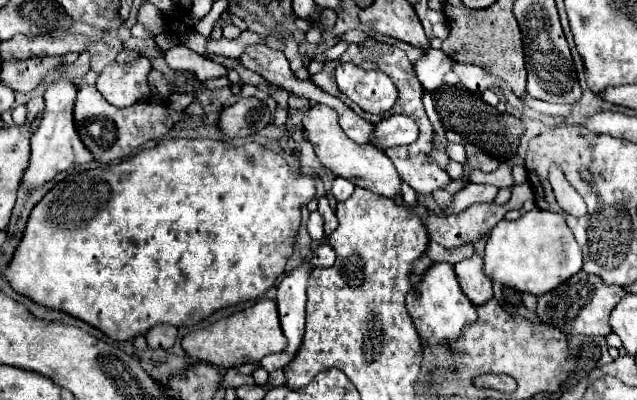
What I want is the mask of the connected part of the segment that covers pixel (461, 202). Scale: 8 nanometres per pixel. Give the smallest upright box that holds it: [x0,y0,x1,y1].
[450,183,498,213]

